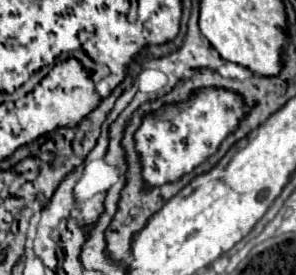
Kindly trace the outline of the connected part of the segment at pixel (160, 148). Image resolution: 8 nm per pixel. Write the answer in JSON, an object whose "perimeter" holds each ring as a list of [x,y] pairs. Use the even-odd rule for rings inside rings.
{"perimeter":[[[219,96],[219,100],[189,102],[189,106],[171,120],[145,118],[135,134],[137,150],[143,160],[143,180],[149,186],[161,186],[189,174],[195,166],[205,162],[207,156],[217,152],[219,144],[237,128],[245,112],[247,108],[241,100],[223,100],[223,96]]]}

